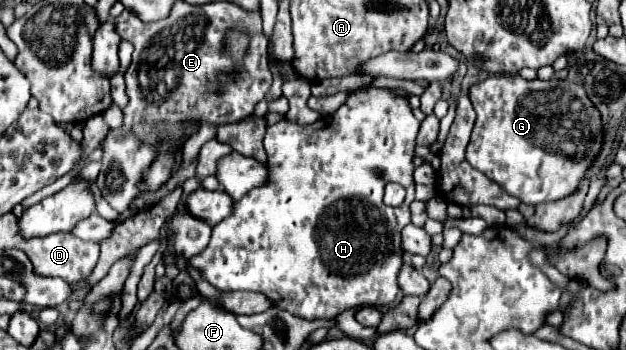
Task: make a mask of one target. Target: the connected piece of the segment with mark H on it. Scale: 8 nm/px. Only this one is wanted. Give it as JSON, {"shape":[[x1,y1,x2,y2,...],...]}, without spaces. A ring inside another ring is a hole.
{"shape":[[359,89,347,97,347,101,331,115,325,115,317,119,311,125,297,125,289,119,283,119,275,125,271,125,263,137,263,145,267,151,267,183,261,187,251,189,243,199,233,203,233,211,229,217,219,221,213,227,211,241,205,251,199,255,193,255,189,259,189,265,203,271,203,277,215,285,219,291,257,291,267,295,277,307,303,317,303,319,333,319,339,313,355,307,355,305,391,305,399,293,397,275,403,267,403,247,401,247,401,231,405,225,411,223,410,204,415,200,415,183,413,183,413,159,415,159,415,139,419,133,419,121,413,117,411,107,405,97,397,97,389,93,387,89],[387,183,399,183,405,187,406,196,399,207,387,207,383,203,383,187]]}

